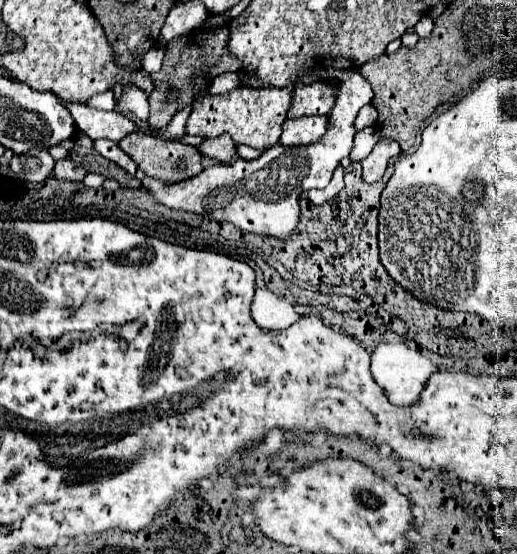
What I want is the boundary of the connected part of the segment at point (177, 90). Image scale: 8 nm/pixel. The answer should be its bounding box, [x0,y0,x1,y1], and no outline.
[149,26,241,128]

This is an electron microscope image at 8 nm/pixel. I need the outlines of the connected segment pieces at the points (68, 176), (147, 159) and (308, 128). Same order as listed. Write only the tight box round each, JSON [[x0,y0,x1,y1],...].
[[53,158,87,182],[119,132,203,184],[279,116,327,146]]

